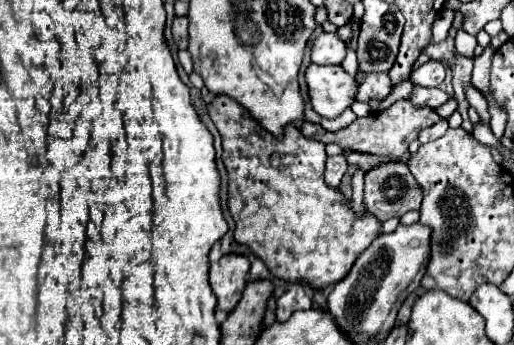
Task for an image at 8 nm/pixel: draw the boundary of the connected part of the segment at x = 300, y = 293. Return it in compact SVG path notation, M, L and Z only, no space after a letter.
M291 284L291 288L277 300L277 322L285 322L295 310L311 308L311 292L305 286Z

